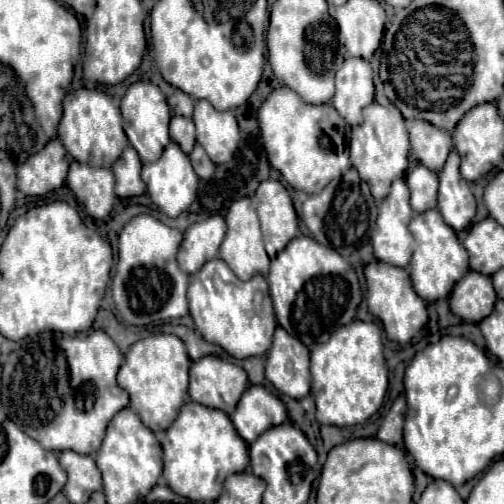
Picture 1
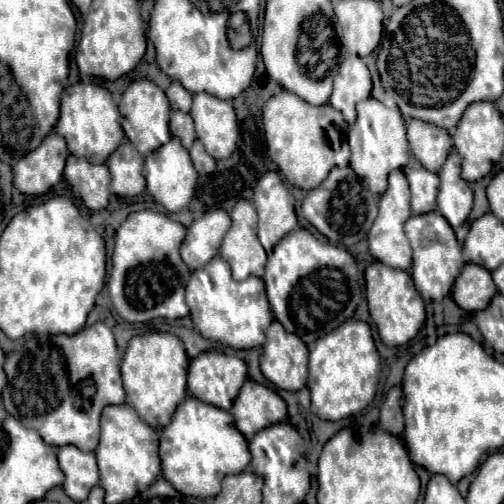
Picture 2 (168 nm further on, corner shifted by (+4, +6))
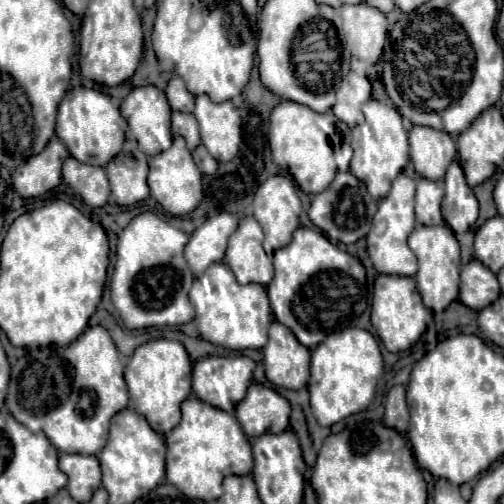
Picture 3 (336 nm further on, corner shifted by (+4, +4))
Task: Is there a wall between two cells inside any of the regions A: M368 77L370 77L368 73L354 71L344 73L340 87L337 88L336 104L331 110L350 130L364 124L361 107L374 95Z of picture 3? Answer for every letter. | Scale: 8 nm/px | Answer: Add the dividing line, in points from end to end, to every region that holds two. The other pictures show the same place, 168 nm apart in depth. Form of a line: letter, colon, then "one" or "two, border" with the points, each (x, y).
A: one

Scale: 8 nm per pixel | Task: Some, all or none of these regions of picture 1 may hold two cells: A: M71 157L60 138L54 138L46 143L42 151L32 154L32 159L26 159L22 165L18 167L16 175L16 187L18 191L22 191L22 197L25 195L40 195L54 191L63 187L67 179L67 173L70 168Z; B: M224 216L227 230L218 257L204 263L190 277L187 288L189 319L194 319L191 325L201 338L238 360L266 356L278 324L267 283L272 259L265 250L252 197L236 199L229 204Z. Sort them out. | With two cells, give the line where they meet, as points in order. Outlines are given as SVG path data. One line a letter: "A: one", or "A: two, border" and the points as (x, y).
A: one
B: two, border (218, 257), (241, 279), (245, 280), (256, 273), (266, 276)

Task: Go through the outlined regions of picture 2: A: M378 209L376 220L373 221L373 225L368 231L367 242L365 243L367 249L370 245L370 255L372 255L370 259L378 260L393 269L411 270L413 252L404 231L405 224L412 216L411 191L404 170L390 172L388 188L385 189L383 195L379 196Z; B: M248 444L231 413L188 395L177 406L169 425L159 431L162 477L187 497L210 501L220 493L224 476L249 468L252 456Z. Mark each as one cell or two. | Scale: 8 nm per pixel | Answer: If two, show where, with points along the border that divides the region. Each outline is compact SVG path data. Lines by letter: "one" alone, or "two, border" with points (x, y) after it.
A: one
B: one

